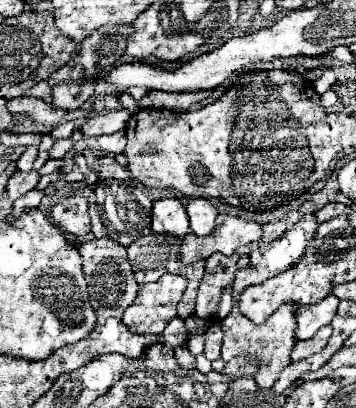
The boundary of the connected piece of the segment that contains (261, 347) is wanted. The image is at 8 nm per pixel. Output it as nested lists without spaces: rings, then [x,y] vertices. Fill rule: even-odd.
[[[234,301],[232,313],[220,321],[222,331],[224,331],[224,343],[222,343],[222,359],[230,361],[232,357],[256,357],[258,361],[258,373],[254,377],[254,381],[258,383],[258,387],[272,387],[278,379],[278,375],[282,373],[282,369],[286,365],[290,365],[290,351],[296,343],[294,339],[294,331],[296,331],[296,313],[292,309],[292,305],[284,305],[278,313],[272,313],[262,325],[252,325],[252,321],[248,317],[242,317],[242,313],[238,311],[238,305]]]

